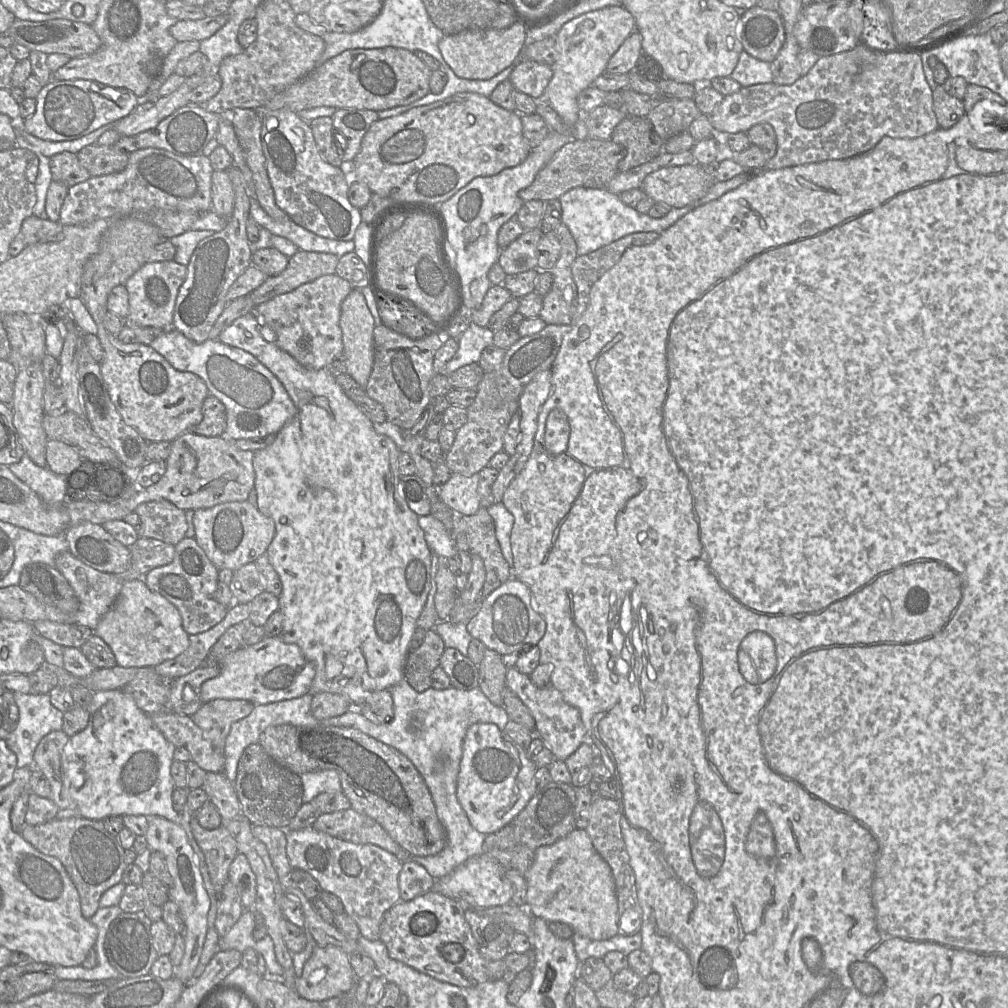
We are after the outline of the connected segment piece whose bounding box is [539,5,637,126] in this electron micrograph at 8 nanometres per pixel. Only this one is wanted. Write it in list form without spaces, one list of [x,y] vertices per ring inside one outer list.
[[[623,5],[590,11],[565,23],[556,35],[557,60],[551,66],[553,76],[539,101],[548,103],[567,126],[573,126],[582,115],[577,103],[579,94],[606,71],[610,58],[635,30],[635,18]]]

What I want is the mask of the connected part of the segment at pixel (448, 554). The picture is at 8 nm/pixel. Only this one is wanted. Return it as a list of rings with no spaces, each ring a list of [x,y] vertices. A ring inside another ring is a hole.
[[[429,514],[418,516],[418,524],[432,553],[444,561],[456,555],[458,549],[455,540],[440,520]]]

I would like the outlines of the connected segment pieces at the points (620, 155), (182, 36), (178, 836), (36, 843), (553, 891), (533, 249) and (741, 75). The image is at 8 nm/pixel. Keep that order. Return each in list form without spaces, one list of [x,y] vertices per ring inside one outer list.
[[[587,138],[573,140],[562,146],[552,159],[538,172],[533,183],[519,191],[524,201],[559,199],[567,191],[576,187],[602,189],[619,173],[618,164],[625,157],[626,149],[612,140]]]
[[[227,14],[205,17],[201,20],[178,20],[170,27],[170,34],[177,40],[183,41],[202,41],[214,35],[228,21]]]
[[[147,817],[149,819],[145,837],[148,847],[151,849],[151,852],[158,851],[165,856],[168,870],[173,878],[170,899],[179,906],[184,918],[185,930],[183,937],[185,951],[181,963],[175,967],[173,976],[187,985],[192,981],[206,939],[210,898],[204,887],[203,878],[198,866],[198,857],[188,841],[185,830],[180,825],[163,817]]]
[[[82,816],[54,818],[39,825],[25,825],[20,832],[25,841],[43,854],[56,857],[64,866],[75,885],[82,915],[90,919],[100,908],[99,901],[105,891],[122,880],[126,868],[125,849],[118,836],[107,831],[102,821]]]
[[[575,828],[569,834],[559,839],[555,843],[538,847],[535,851],[533,863],[523,877],[525,878],[527,883],[526,907],[532,914],[532,916],[542,918],[547,922],[564,922],[570,925],[575,933],[578,933],[591,940],[607,940],[618,934],[618,904],[612,870],[608,863],[600,856],[600,854],[594,848],[592,841],[585,829]]]
[[[539,228],[526,230],[510,245],[501,249],[498,263],[507,275],[537,268],[537,245],[543,234]]]
[[[743,50],[730,78],[742,87],[771,83],[773,81],[771,63],[754,58]]]

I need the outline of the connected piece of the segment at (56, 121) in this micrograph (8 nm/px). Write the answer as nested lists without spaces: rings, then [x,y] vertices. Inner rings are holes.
[[[52,79],[36,97],[35,113],[24,120],[27,133],[47,141],[71,141],[128,116],[140,99],[130,90],[83,79]]]

